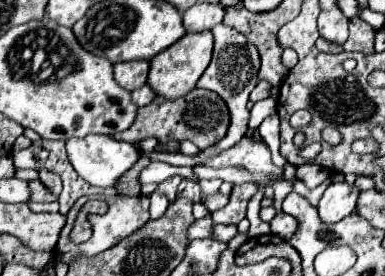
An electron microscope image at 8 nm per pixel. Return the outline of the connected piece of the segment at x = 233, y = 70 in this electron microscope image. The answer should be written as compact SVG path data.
M217 24L213 30L213 36L215 36L215 48L213 48L213 58L211 58L211 64L207 66L207 70L203 72L203 76L199 78L197 86L199 88L207 88L207 90L213 90L217 92L229 106L229 112L231 112L231 126L225 134L225 138L221 142L217 142L215 146L209 146L205 148L203 152L195 154L195 156L187 156L187 154L179 154L179 152L151 152L147 156L151 161L162 161L173 166L197 166L197 164L203 164L207 162L209 158L225 152L227 148L231 148L233 144L237 144L245 134L247 134L247 120L249 120L249 110L247 110L247 98L249 98L249 92L255 88L257 84L257 72L259 72L259 54L257 54L257 48L253 44L249 44L245 40L243 34L239 34L235 28L231 26L225 26L225 24Z

